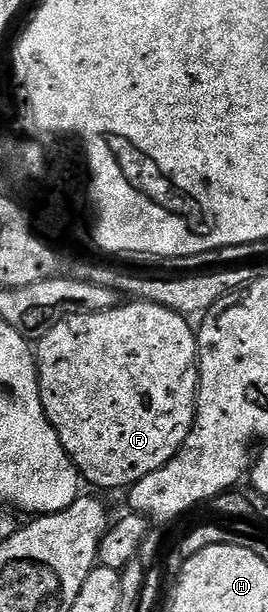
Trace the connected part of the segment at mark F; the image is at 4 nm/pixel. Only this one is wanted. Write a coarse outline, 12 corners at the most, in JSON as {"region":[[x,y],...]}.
{"region":[[131,300],[36,345],[79,474],[135,485],[198,404],[183,314]]}

